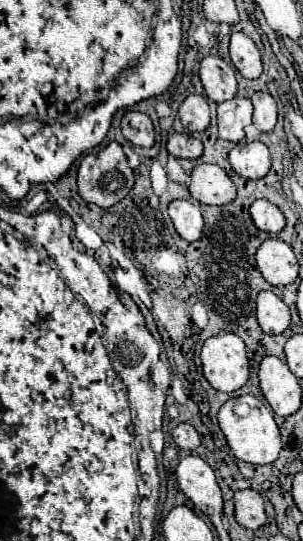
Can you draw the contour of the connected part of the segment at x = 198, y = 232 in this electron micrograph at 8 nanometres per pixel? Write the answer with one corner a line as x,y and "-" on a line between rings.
174,200
168,206
168,214
174,222
176,232
180,234
180,238
184,238
186,242
194,242
202,236
202,228
204,228
204,218
198,206
190,204
188,200

